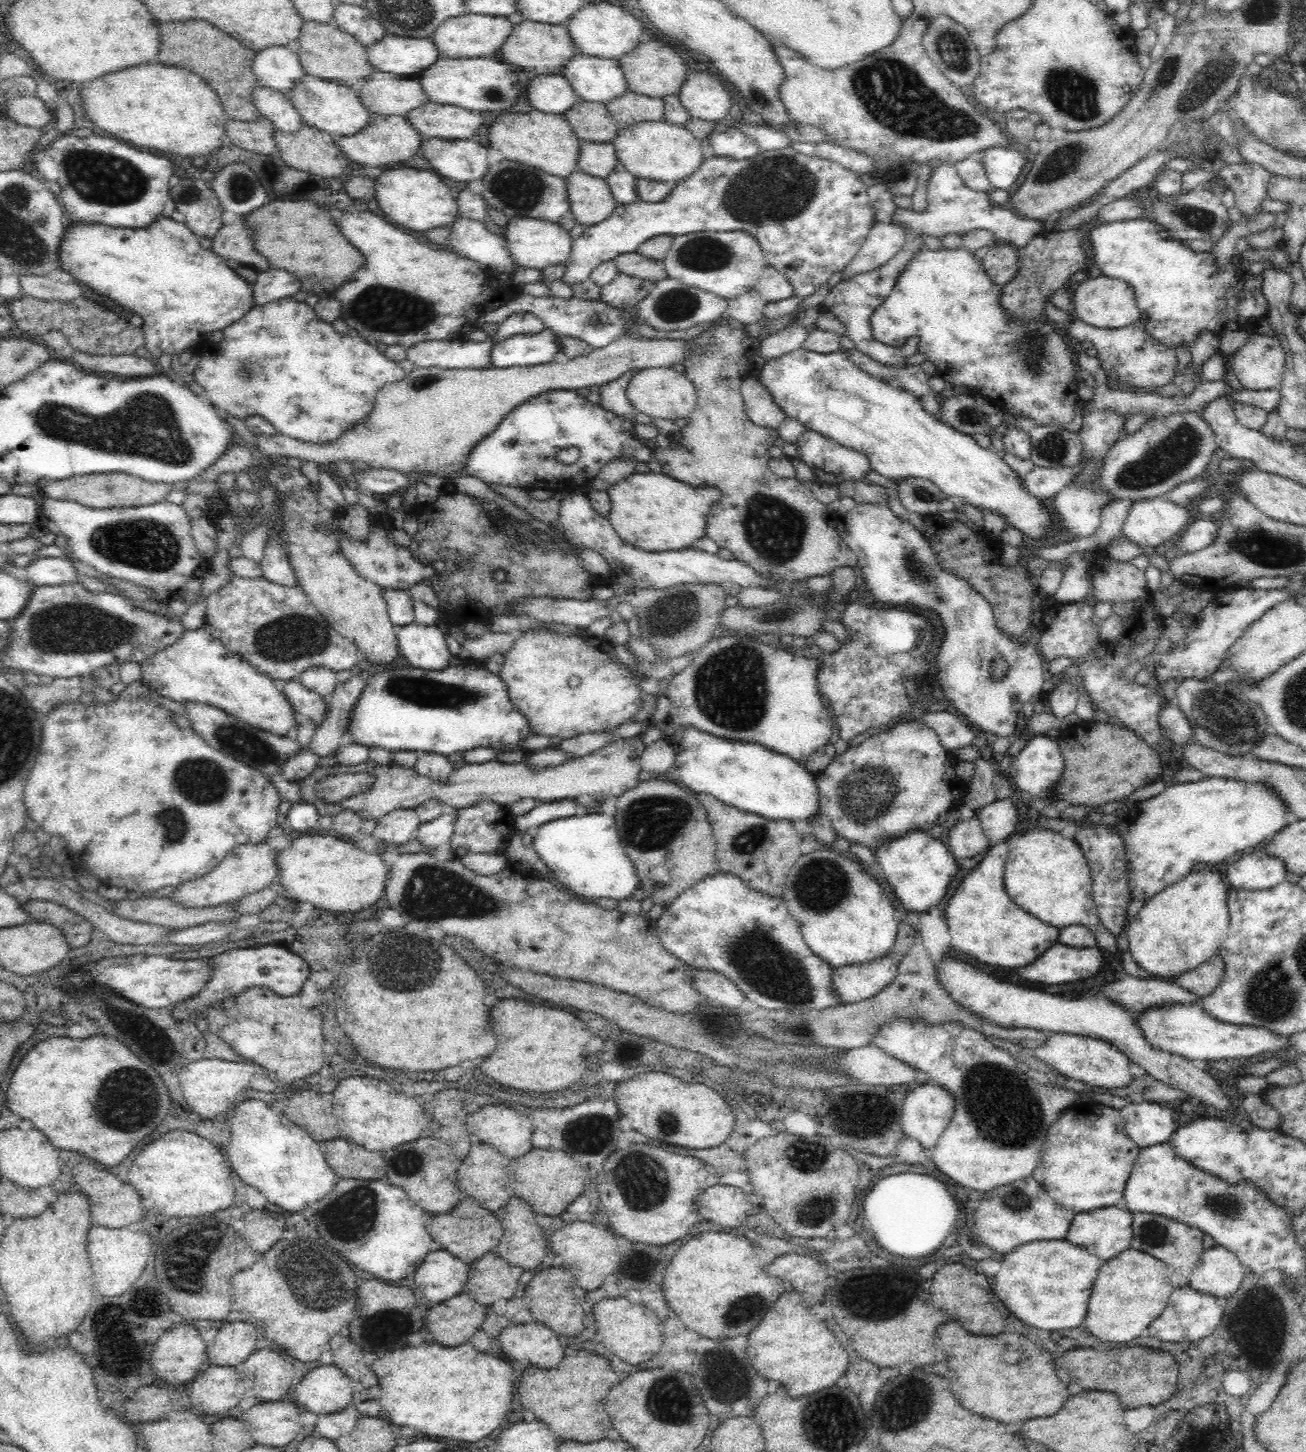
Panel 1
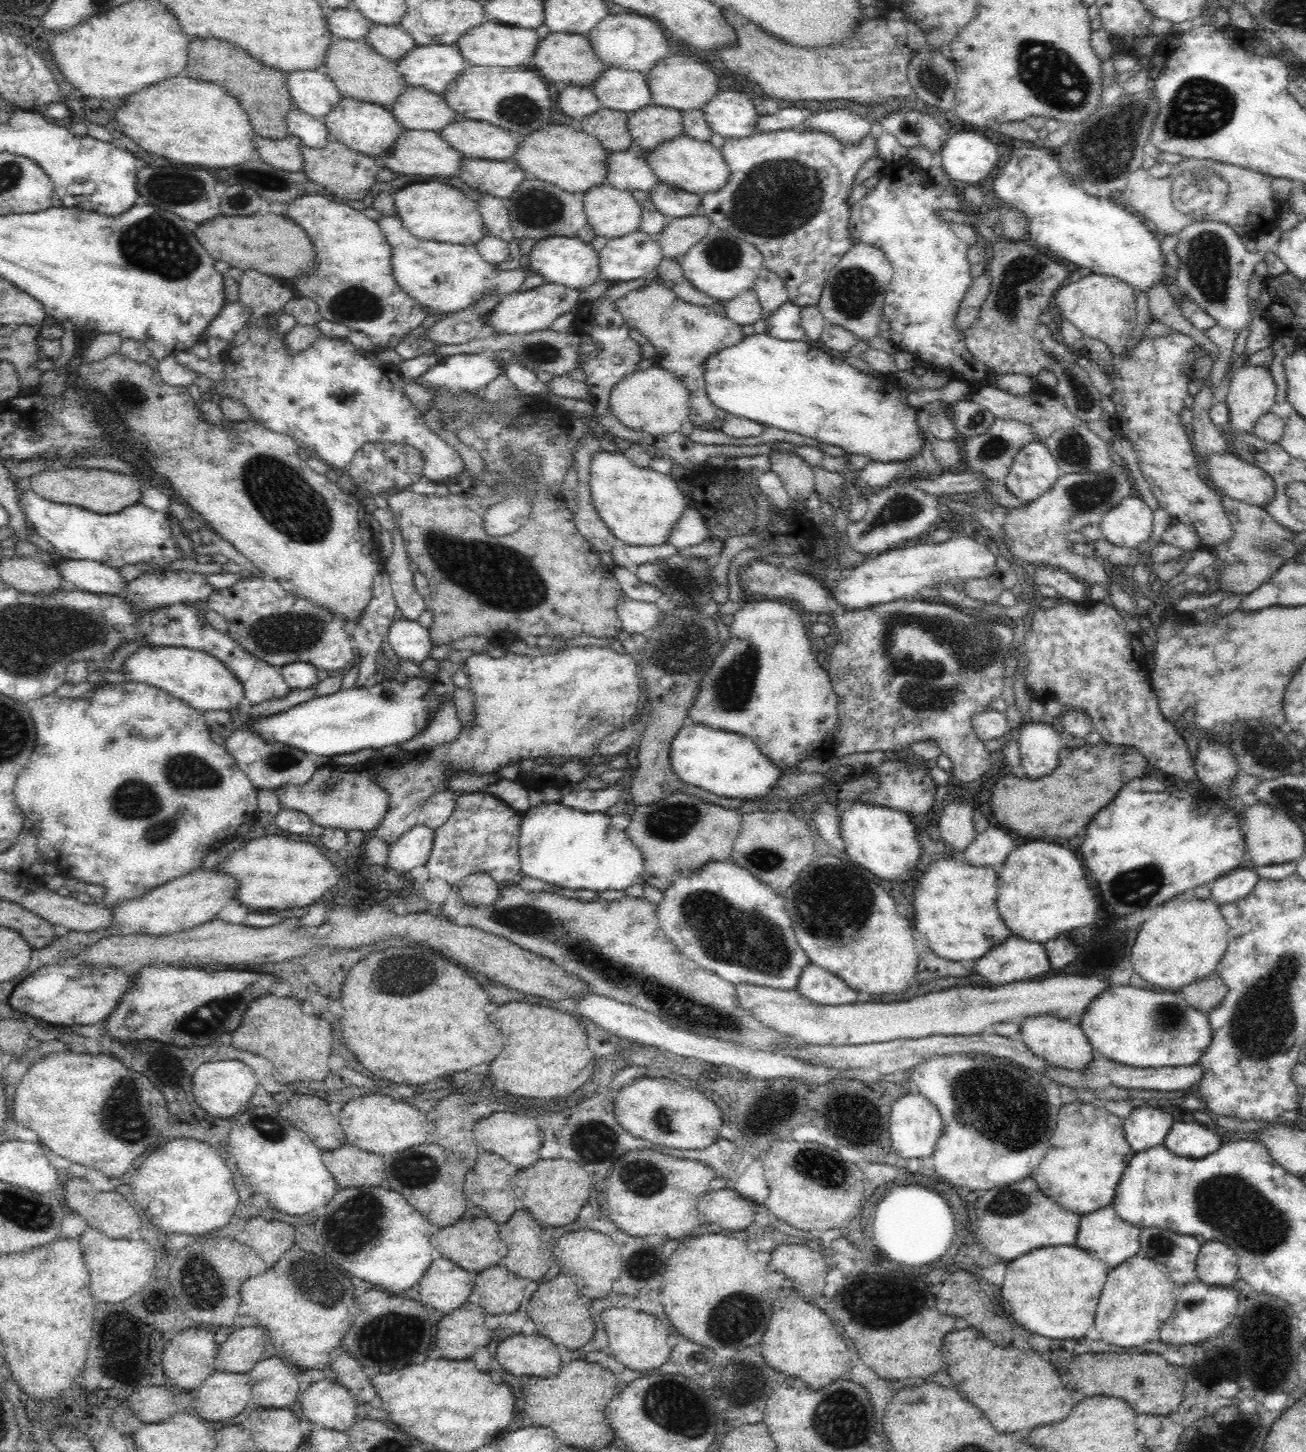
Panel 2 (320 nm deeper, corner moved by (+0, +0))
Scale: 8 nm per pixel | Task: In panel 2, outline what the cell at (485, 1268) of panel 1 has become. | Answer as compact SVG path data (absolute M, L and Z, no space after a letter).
M499 1264L473 1276L473 1292L467 1300L479 1304L487 1314L505 1317L522 1308L524 1287L531 1282L511 1274Z

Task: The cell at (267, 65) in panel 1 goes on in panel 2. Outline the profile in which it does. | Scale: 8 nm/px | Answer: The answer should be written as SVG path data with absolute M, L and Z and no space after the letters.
M323 70L292 71L285 77L295 109L301 112L323 118L340 104L340 91Z

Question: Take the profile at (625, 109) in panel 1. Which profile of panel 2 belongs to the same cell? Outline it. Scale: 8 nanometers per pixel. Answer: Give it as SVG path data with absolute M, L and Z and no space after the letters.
M646 106L644 110L628 113L627 116L633 142L646 153L684 134L681 112L672 108Z

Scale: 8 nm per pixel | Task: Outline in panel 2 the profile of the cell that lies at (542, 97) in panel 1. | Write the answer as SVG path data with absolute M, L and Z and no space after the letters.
M570 85L564 88L556 100L556 106L572 118L584 118L586 115L598 112L602 104L593 93L592 87Z

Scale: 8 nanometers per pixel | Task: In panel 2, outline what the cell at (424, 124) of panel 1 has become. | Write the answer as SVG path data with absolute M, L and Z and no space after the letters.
M464 118L454 121L439 133L452 148L459 150L463 154L463 157L471 159L479 158L489 161L504 162L508 159L512 159L521 142L521 137L503 128L487 122Z

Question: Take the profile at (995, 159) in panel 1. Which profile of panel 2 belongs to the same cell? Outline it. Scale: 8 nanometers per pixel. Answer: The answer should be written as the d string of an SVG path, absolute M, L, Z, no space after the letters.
M976 132L949 135L940 148L941 165L950 180L979 183L998 164L998 146Z

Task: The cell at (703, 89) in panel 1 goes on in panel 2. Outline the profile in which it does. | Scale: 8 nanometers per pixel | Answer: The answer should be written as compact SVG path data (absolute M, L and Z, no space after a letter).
M736 90L720 91L701 109L714 133L727 139L752 136L759 114L749 95Z

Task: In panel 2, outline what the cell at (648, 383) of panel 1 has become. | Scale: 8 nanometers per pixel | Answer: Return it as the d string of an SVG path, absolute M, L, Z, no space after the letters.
M661 367L636 370L622 378L611 391L609 403L613 416L624 426L653 437L678 432L682 423L690 419L690 395L687 387Z

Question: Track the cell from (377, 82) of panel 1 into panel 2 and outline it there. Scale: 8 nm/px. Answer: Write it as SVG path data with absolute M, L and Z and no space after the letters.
M406 86L390 108L404 128L415 131L438 131L462 118L452 110L441 94L422 87Z

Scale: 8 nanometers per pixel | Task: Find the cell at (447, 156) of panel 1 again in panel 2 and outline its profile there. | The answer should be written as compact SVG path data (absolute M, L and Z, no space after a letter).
M463 157L458 176L470 188L500 198L508 198L524 178L530 177L513 158L500 162Z

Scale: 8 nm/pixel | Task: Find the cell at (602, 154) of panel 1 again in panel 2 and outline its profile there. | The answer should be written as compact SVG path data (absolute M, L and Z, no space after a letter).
M636 143L623 151L608 151L605 182L614 188L628 191L650 192L660 183L645 157L646 152Z

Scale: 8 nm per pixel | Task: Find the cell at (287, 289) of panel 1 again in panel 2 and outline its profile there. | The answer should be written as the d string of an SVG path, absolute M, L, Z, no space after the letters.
M240 302L225 304L220 313L208 325L204 339L222 338L222 340L230 343L236 339L239 331L246 327L248 320L249 310L245 310Z

